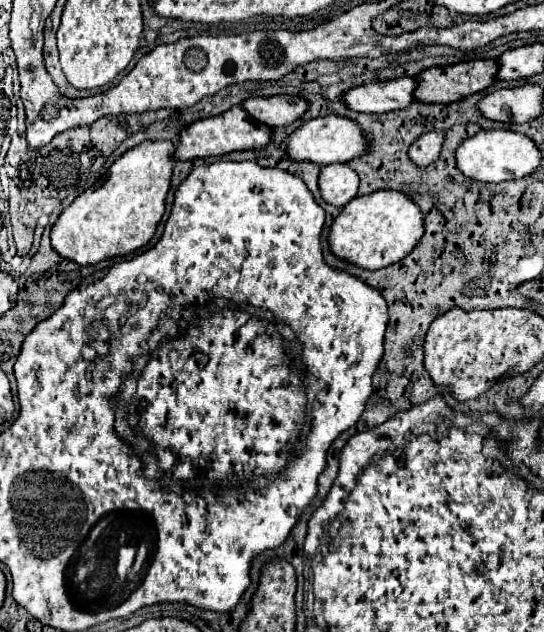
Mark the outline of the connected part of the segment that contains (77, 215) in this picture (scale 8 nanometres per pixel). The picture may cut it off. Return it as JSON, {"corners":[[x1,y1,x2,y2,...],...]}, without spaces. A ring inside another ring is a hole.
{"corners":[[143,141,129,149,127,155,121,155,93,187,81,193,59,215,51,229,53,249,79,265,93,265,147,245,165,213,175,163,173,155,175,145,171,141]]}

